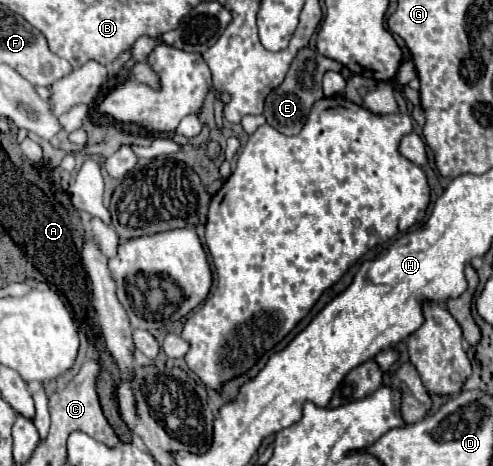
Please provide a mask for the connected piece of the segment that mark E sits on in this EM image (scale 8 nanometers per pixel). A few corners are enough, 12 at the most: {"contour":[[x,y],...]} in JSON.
{"contour":[[300,50],[284,82],[264,104],[266,122],[286,136],[302,130],[320,98],[326,70],[340,70]]}

